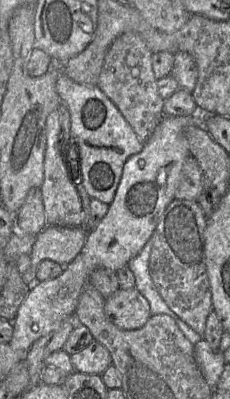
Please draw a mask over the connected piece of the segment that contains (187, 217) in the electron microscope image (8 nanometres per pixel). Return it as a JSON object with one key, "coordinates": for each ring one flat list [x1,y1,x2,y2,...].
{"coordinates":[[172,200,161,215,152,235,149,273,167,306,196,333,203,336,208,315,213,311,212,293,204,253,207,217,196,201]]}

